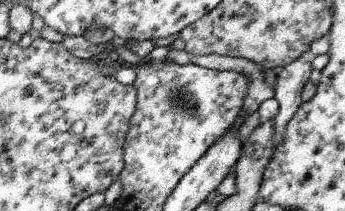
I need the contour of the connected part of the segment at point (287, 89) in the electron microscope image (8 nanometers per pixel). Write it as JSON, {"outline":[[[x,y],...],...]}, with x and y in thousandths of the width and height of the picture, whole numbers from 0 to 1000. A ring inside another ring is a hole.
{"outline":[[[899,242],[867,265],[852,294],[832,303],[803,360],[797,389],[797,469],[806,479],[806,540],[791,564],[797,626],[797,701],[820,668],[835,573],[858,540],[878,488],[870,445],[881,398],[904,341],[904,256]]]}

